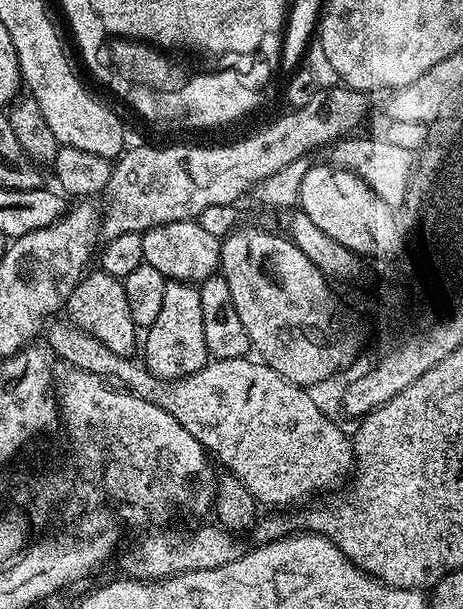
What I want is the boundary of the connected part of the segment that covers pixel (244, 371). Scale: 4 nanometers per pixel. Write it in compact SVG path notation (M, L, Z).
M57 319L48 326L49 345L53 348L54 358L62 357L73 369L91 371L100 377L112 379L116 384L134 393L139 399L147 399L163 411L175 415L187 431L210 454L213 453L226 465L234 478L242 481L243 487L250 492L254 500L265 505L293 505L296 501L305 501L312 493L321 493L324 489L333 489L341 480L350 476L354 468L353 442L350 434L344 433L323 410L317 406L308 388L301 388L289 382L279 372L260 359L243 357L222 357L210 360L194 373L188 373L177 381L161 381L145 366L144 360L130 355L124 357L99 343L95 335L83 331L79 326L65 319Z

